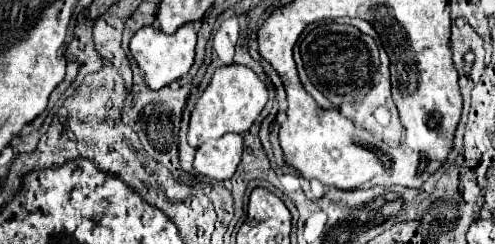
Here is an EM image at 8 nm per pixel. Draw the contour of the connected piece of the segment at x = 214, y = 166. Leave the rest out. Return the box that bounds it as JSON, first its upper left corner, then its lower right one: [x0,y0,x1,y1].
[193,134,243,180]

